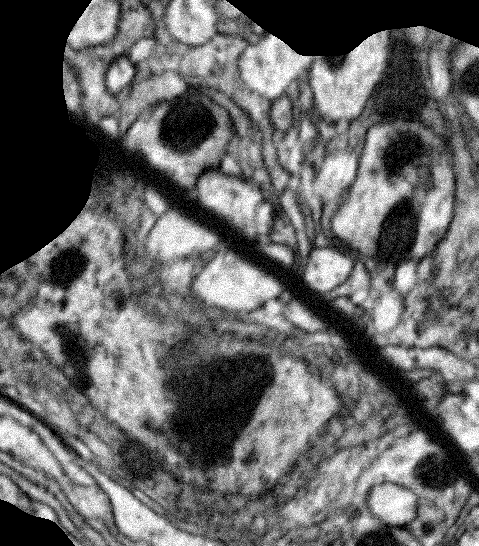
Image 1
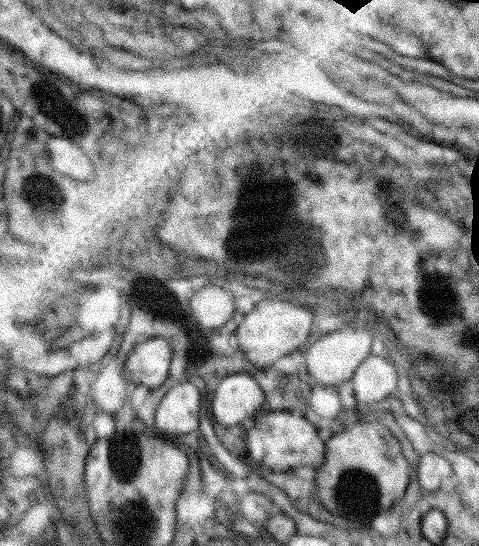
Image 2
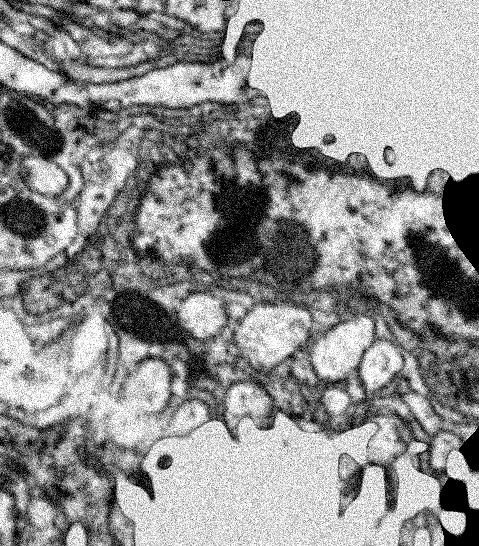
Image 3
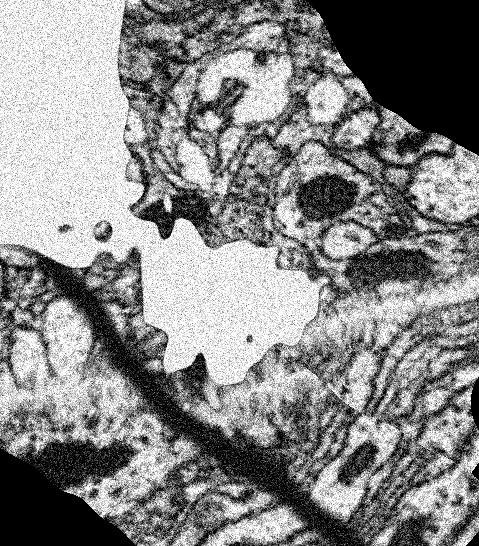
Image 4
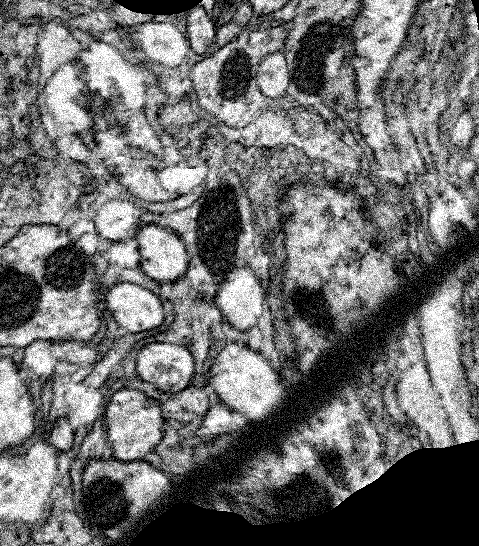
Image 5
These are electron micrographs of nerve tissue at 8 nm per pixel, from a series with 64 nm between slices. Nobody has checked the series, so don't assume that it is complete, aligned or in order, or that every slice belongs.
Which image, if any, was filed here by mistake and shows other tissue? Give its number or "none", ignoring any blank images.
none

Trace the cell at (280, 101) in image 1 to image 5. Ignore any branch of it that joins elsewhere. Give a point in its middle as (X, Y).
(62, 437)

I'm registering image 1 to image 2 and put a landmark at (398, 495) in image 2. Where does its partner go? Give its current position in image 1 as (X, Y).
(146, 113)

